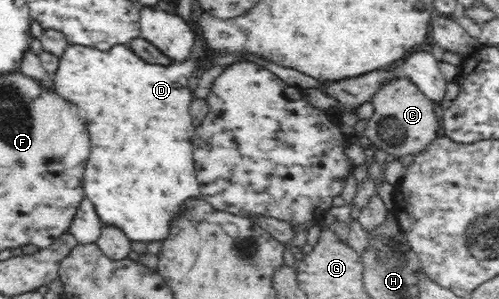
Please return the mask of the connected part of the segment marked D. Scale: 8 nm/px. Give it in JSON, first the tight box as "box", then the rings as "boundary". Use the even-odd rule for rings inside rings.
{"box":[52,44,200,242],"boundary":[[[116,44],[106,52],[91,46],[68,45],[52,76],[54,90],[86,114],[86,128],[92,140],[92,158],[88,160],[84,186],[80,193],[94,205],[102,224],[120,228],[131,242],[163,241],[168,238],[172,220],[191,200],[200,199],[193,159],[195,126],[188,107],[194,96],[188,79],[195,63],[188,58],[171,65],[151,64],[140,59],[129,44]]]}

